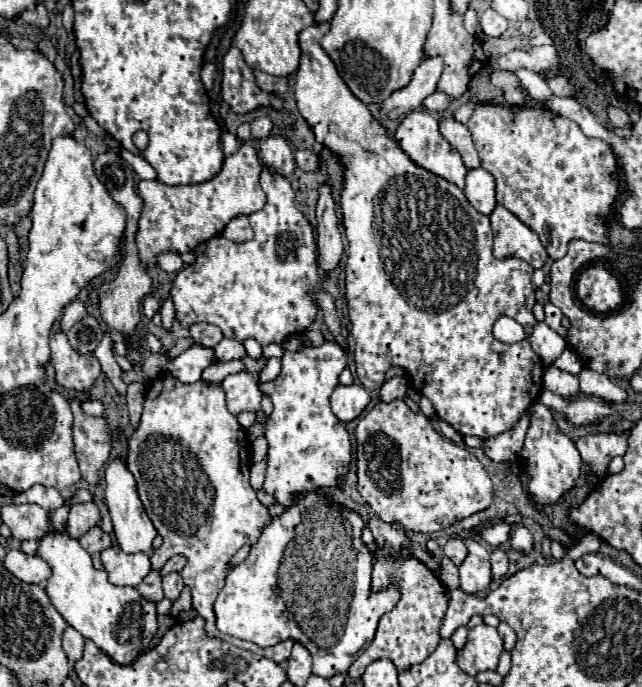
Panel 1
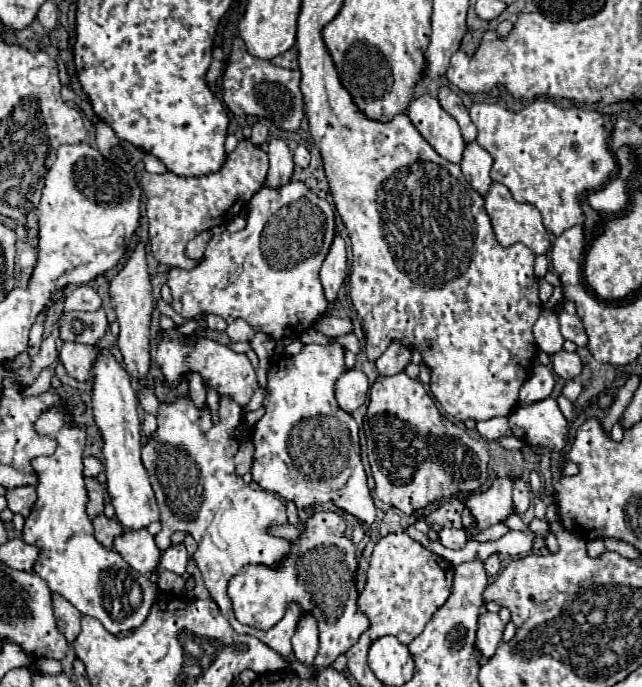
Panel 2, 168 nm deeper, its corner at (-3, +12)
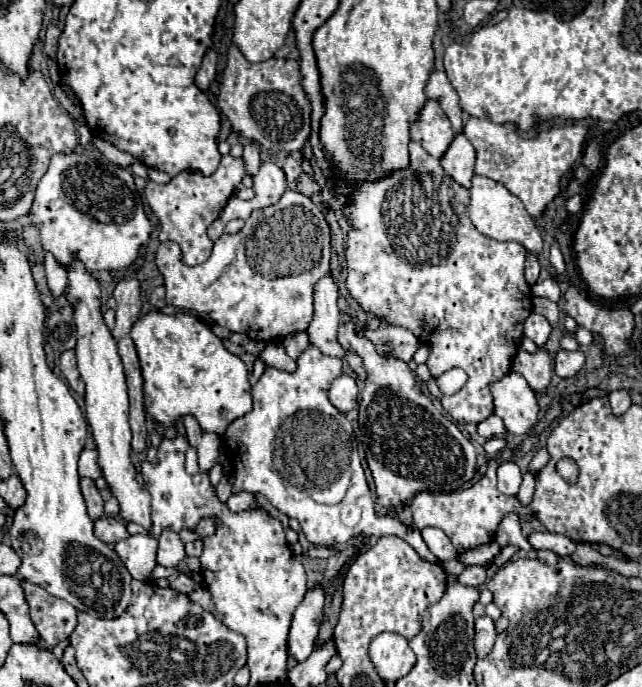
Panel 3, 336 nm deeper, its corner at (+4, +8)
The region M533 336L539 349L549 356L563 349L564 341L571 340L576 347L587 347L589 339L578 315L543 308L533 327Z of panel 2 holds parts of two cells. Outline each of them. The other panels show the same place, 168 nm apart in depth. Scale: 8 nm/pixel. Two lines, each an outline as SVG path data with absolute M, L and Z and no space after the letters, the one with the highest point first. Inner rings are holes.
M543 308L533 327L533 336L539 349L549 356L563 349L565 338L562 337L557 311Z
M561 308L557 311L557 316L562 337L574 342L576 347L587 347L589 342L588 333L578 315L569 314Z

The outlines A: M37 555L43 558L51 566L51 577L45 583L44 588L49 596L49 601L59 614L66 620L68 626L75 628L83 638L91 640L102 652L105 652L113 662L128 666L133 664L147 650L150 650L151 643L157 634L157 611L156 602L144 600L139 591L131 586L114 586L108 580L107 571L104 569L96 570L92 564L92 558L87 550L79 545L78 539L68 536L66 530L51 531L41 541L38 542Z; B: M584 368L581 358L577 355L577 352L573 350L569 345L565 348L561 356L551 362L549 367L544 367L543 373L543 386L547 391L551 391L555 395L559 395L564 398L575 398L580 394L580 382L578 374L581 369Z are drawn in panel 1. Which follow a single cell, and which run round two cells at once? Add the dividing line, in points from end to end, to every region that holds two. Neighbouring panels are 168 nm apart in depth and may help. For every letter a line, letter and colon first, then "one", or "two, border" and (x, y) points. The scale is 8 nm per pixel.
A: one
B: two, border (550, 366), (553, 365), (577, 375)

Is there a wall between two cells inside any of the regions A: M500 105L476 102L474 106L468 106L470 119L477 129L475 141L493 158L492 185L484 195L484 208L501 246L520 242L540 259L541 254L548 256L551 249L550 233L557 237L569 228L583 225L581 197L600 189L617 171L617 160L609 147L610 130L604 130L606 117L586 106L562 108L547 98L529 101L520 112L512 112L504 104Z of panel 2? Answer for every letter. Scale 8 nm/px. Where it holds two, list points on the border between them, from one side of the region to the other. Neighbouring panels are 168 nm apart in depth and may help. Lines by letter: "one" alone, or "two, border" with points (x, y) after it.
A: two, border (492, 181), (499, 181), (518, 201), (531, 203), (538, 210), (543, 225), (549, 233)

